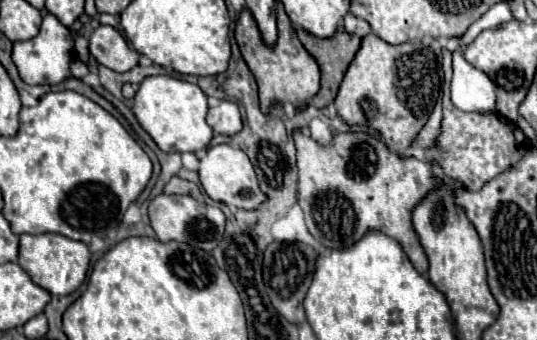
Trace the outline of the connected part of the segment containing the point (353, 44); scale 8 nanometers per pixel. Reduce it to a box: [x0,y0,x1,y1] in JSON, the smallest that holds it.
[296,27,360,109]

